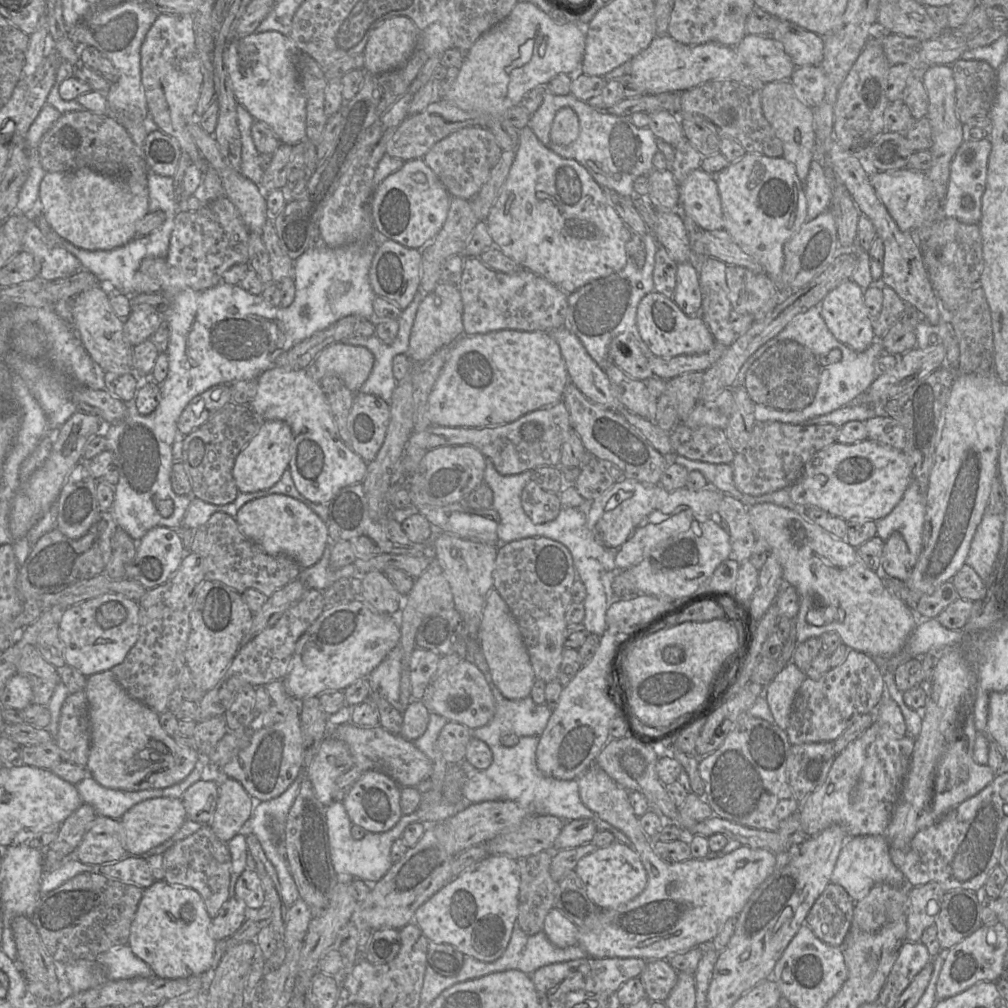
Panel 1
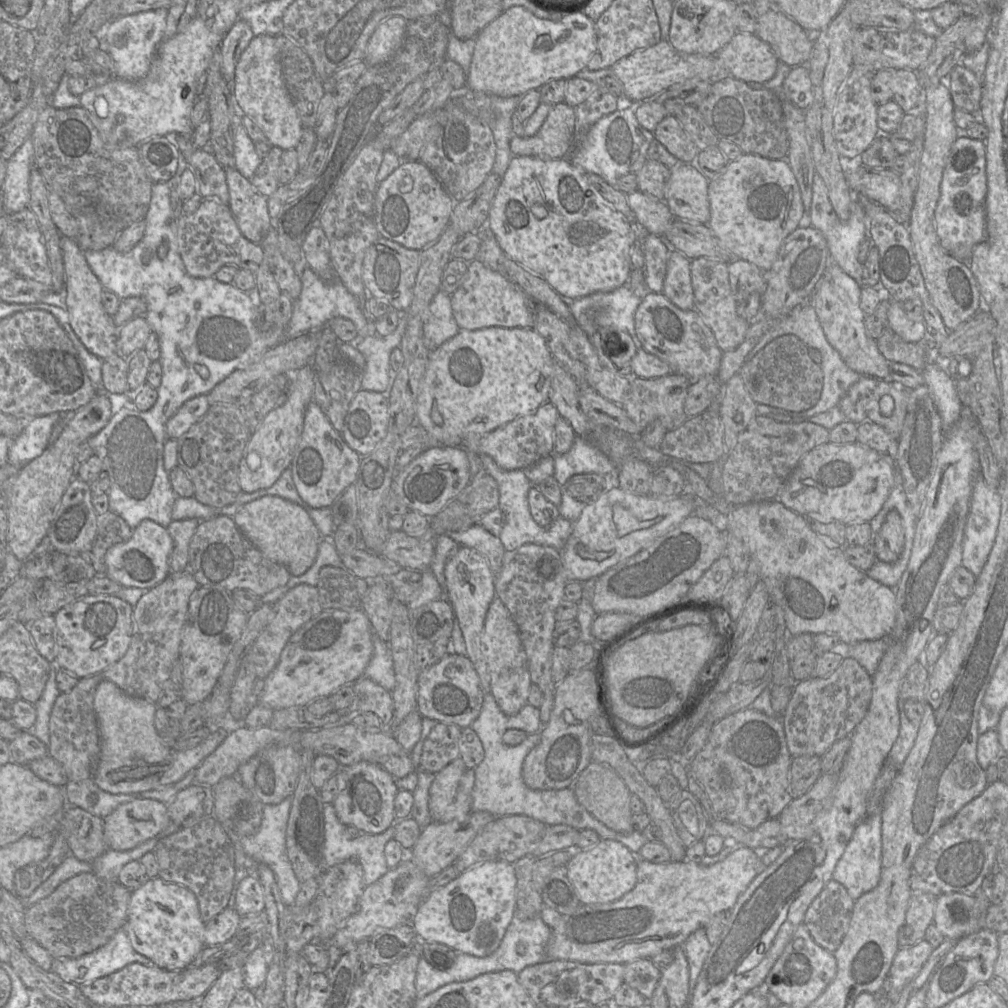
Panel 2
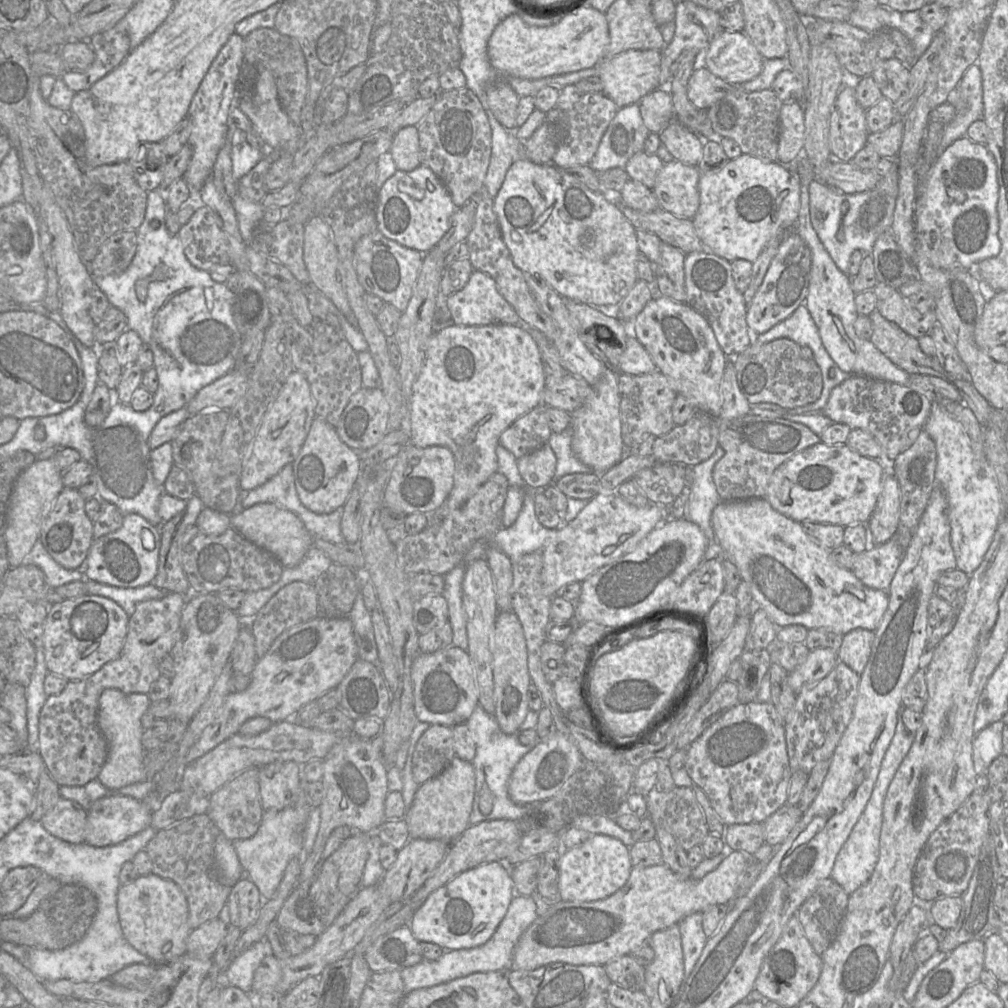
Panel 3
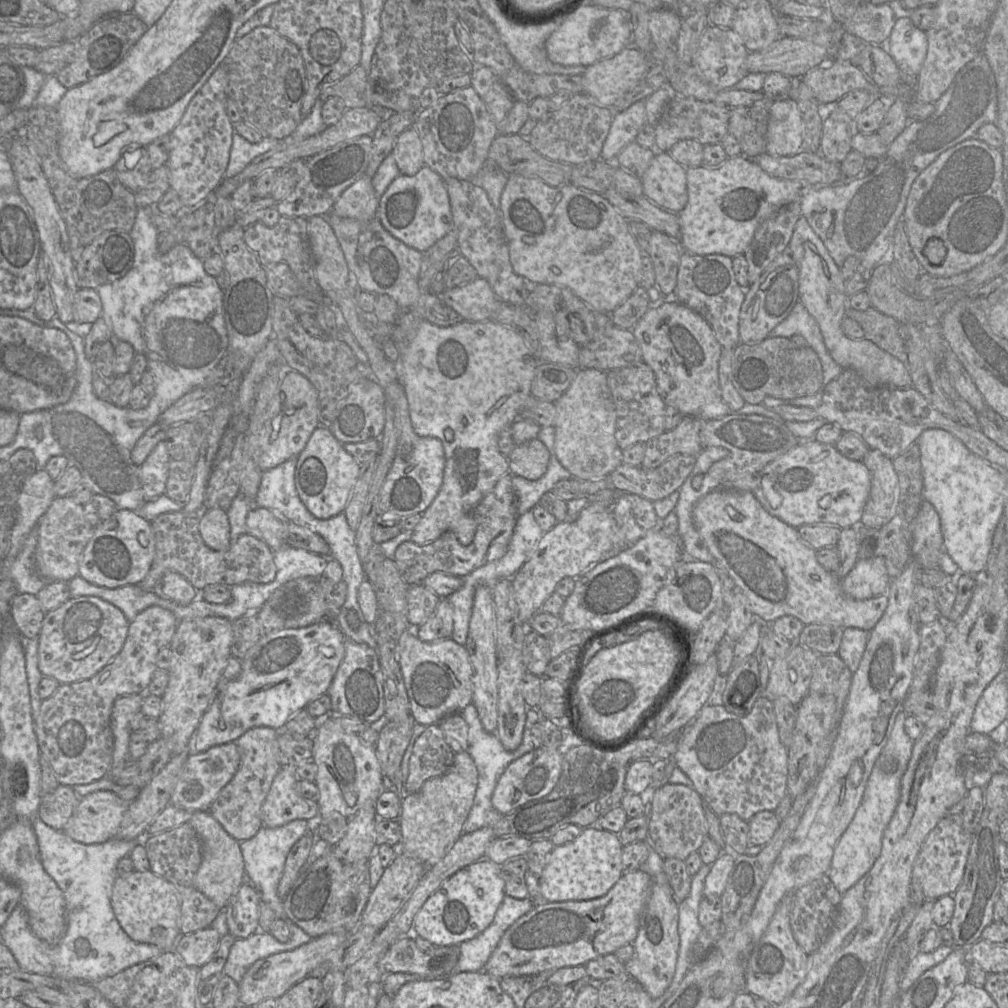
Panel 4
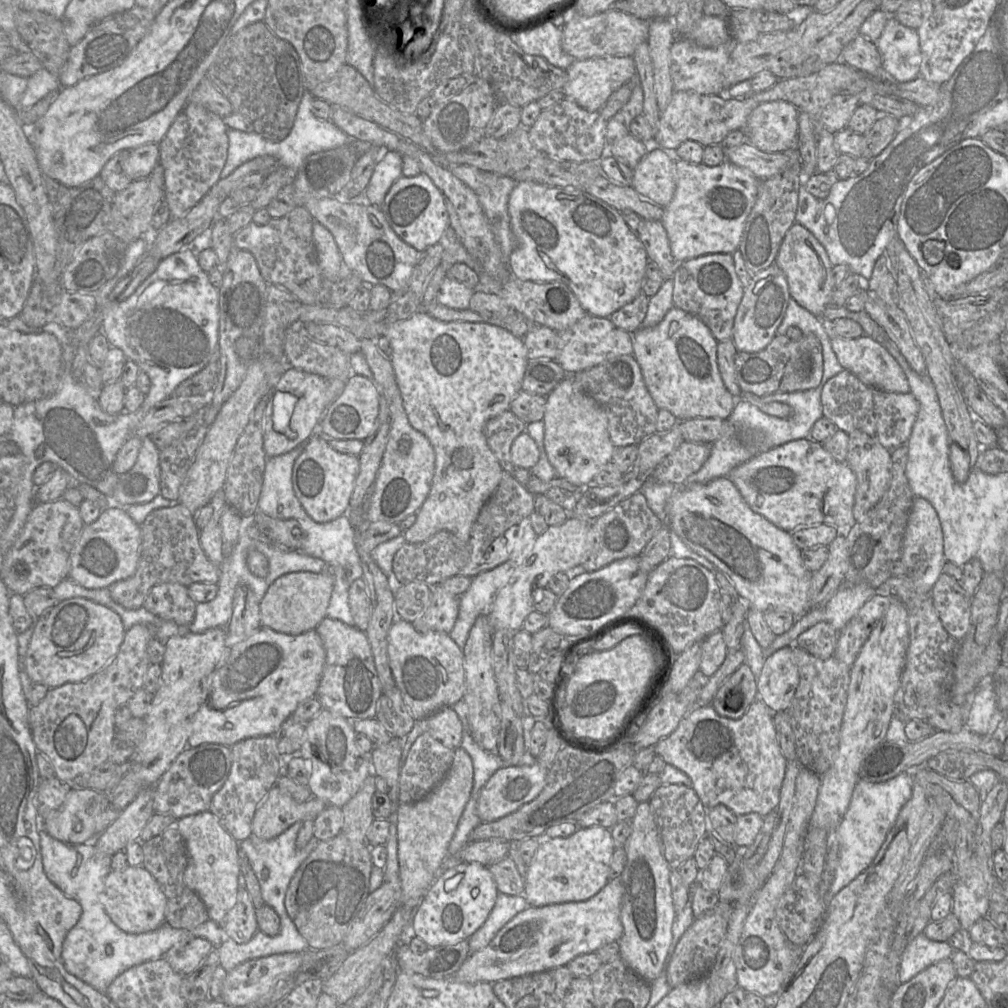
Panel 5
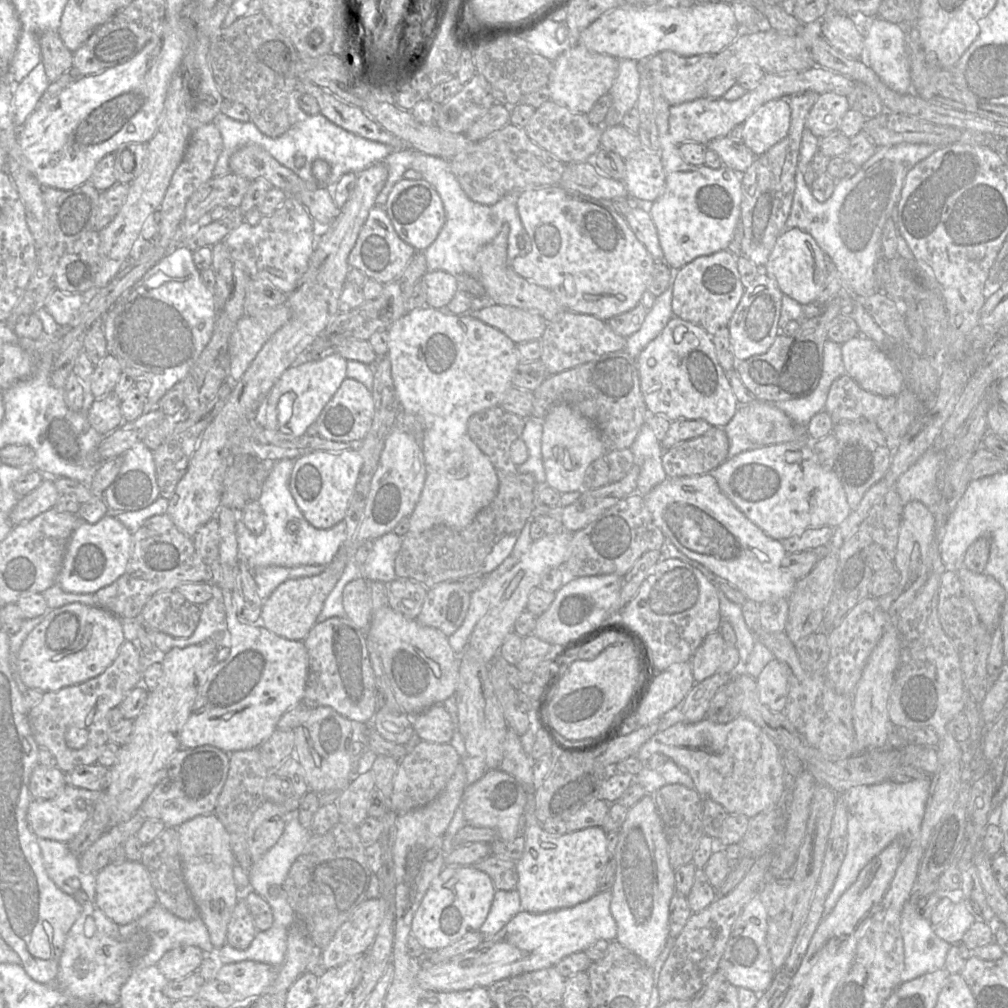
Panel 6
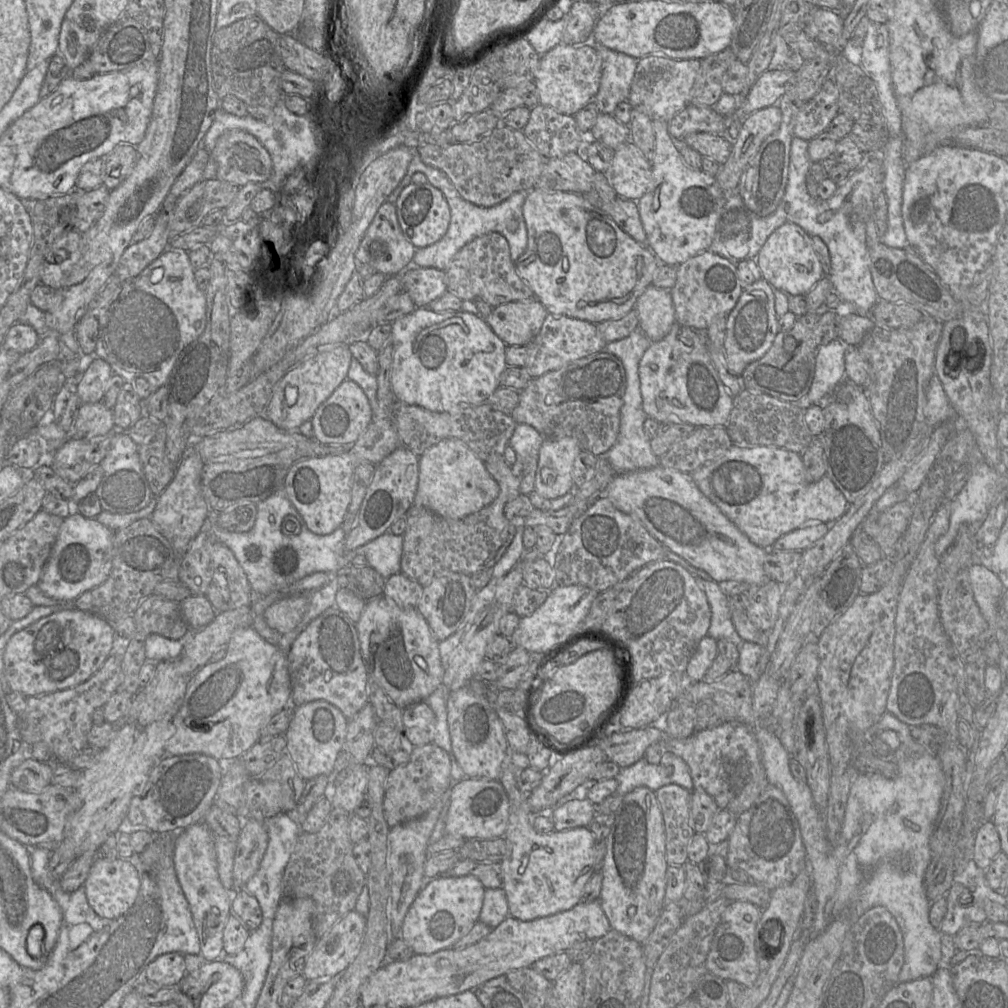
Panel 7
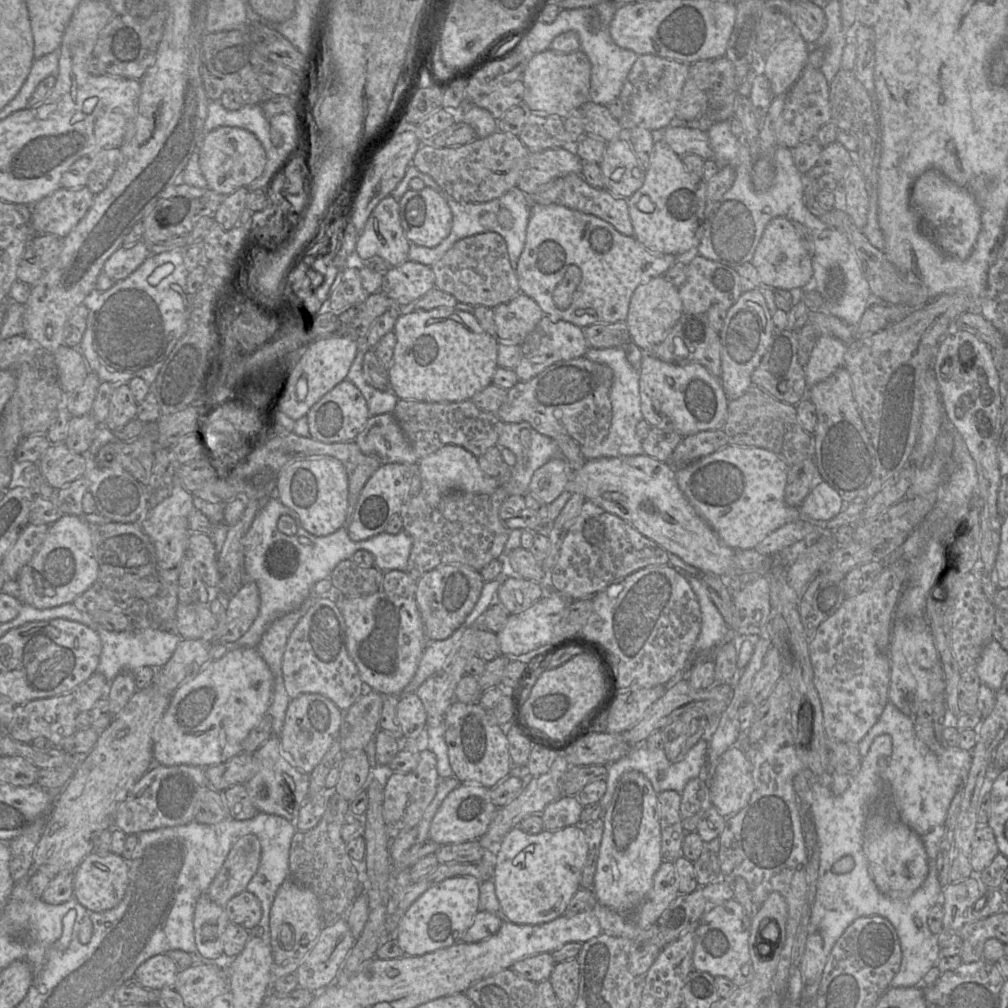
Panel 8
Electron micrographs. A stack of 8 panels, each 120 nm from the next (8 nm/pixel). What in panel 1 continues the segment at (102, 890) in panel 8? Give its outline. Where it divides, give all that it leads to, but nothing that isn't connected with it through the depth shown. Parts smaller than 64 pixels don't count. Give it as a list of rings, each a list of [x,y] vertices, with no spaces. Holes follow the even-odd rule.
[[[157,880],[143,890],[128,940],[133,953],[164,979],[198,976],[215,968],[223,955],[222,943],[211,936],[212,919],[201,895],[192,888],[174,886],[165,880]]]

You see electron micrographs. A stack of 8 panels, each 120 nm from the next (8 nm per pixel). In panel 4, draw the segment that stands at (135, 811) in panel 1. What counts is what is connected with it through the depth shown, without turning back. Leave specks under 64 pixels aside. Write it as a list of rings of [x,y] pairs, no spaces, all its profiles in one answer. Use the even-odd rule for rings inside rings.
[[[112,791],[92,792],[80,798],[77,809],[62,831],[73,840],[83,844],[107,842],[117,836],[129,803]]]

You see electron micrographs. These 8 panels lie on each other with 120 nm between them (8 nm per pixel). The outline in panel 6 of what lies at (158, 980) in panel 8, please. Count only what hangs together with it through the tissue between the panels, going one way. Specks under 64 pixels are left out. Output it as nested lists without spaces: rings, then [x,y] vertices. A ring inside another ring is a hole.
[[[179,946],[167,951],[156,966],[168,981],[180,980],[195,973],[205,956],[196,946]]]

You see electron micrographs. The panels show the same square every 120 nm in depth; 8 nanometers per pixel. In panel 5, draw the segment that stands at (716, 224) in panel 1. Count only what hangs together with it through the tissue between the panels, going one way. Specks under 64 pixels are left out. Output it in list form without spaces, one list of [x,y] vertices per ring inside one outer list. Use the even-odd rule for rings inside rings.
[[[662,148],[648,151],[634,168],[632,187],[645,199],[665,208],[676,189],[674,156]]]

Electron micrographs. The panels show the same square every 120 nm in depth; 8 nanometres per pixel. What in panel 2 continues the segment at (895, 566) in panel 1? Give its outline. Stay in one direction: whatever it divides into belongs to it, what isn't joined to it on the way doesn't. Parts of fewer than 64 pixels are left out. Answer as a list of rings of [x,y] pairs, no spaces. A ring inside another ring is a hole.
[[[896,510],[890,511],[878,534],[872,541],[877,560],[885,563],[896,562],[904,548],[903,523]]]

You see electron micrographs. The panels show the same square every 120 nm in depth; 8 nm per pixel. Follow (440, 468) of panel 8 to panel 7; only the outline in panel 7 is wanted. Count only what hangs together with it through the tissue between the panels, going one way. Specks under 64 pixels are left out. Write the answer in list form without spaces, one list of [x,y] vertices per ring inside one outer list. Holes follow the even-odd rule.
[[[447,438],[430,447],[419,458],[419,480],[413,505],[425,507],[445,518],[462,519],[490,505],[499,492],[499,484],[487,471],[485,462],[462,440]]]

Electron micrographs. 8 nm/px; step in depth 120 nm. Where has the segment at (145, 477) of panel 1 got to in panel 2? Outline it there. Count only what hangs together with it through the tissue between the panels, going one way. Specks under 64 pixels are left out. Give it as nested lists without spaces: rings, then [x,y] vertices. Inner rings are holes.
[[[159,400],[147,411],[122,406],[97,434],[86,440],[110,476],[109,510],[121,516],[131,529],[144,519],[164,528],[172,522],[172,508],[178,496],[164,467],[163,450],[168,439],[164,433],[165,421],[170,415],[167,415],[168,407],[165,411],[161,408]]]

